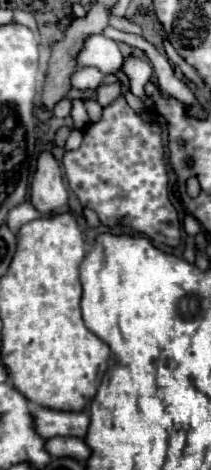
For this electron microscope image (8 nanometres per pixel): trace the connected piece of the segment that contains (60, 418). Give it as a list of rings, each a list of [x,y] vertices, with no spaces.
[[[34,408],[36,432],[42,438],[52,436],[78,436],[84,438],[90,428],[90,416],[86,412],[60,412],[50,408]]]

